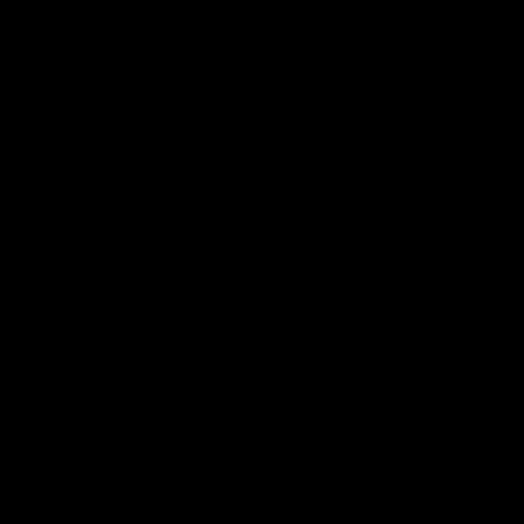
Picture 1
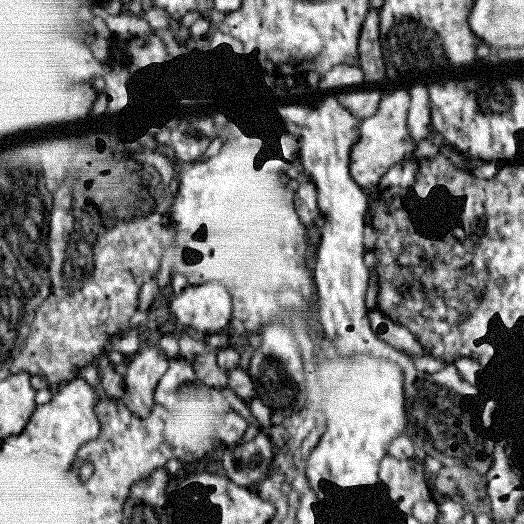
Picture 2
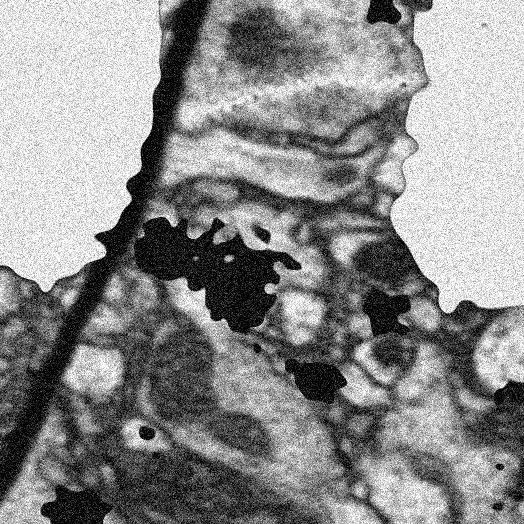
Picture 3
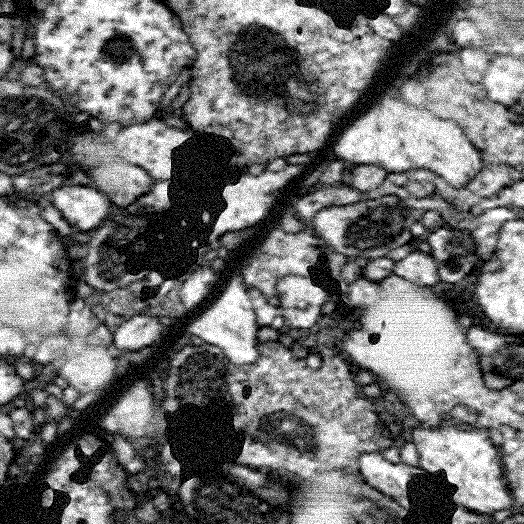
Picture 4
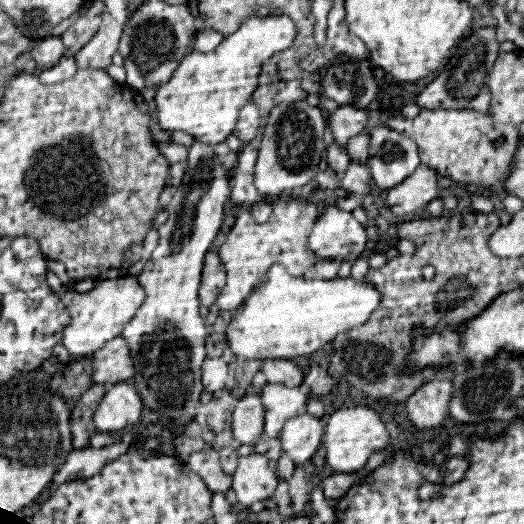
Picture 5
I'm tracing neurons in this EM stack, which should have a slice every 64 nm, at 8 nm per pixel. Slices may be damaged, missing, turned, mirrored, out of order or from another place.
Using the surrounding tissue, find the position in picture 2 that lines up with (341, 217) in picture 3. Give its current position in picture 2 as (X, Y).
(308, 330)

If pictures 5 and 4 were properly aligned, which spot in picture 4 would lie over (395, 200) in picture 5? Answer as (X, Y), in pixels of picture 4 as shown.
(356, 339)

